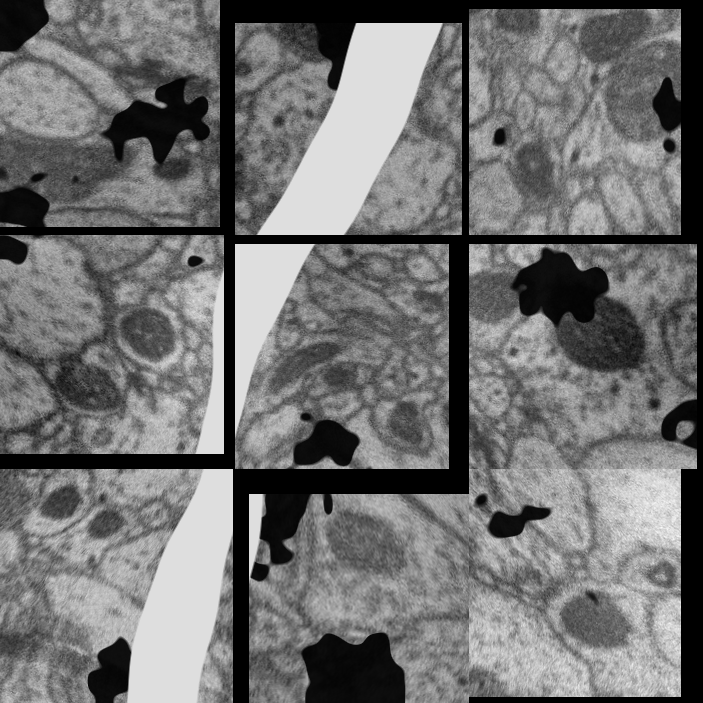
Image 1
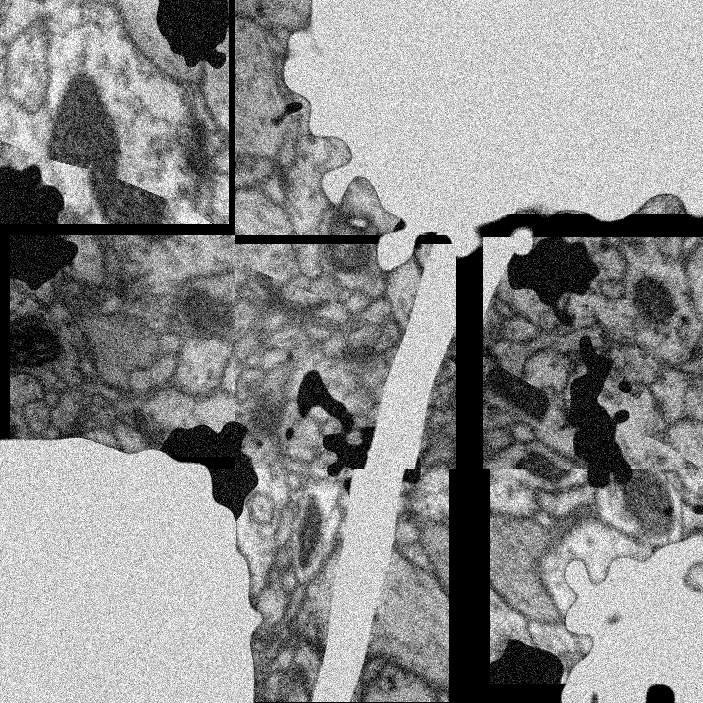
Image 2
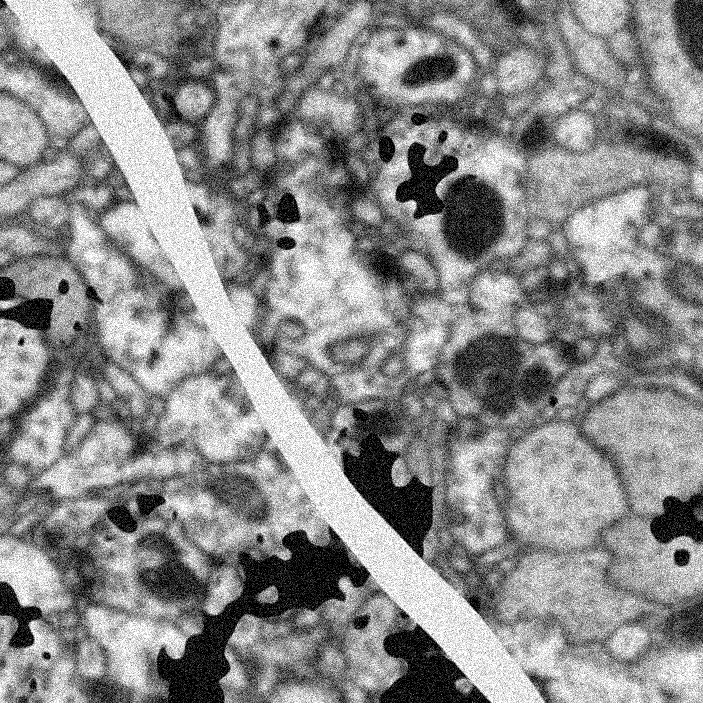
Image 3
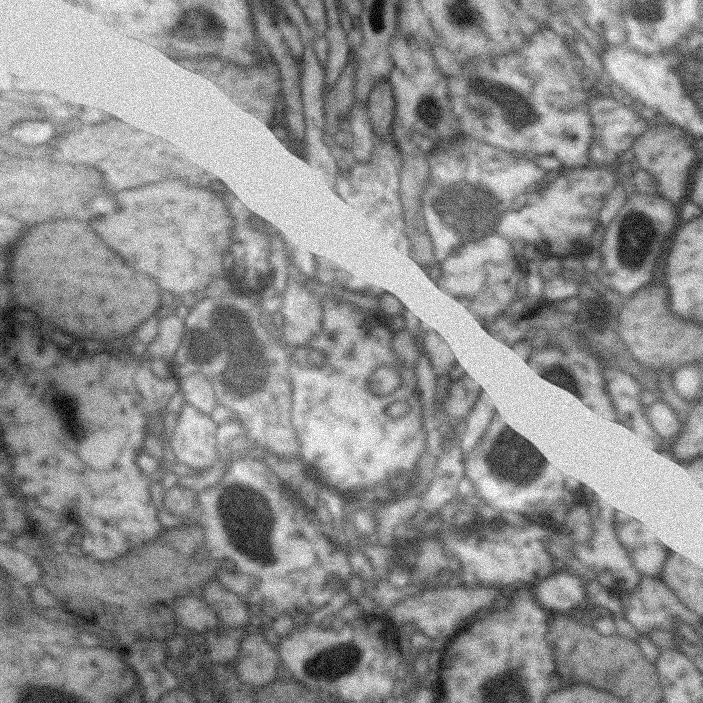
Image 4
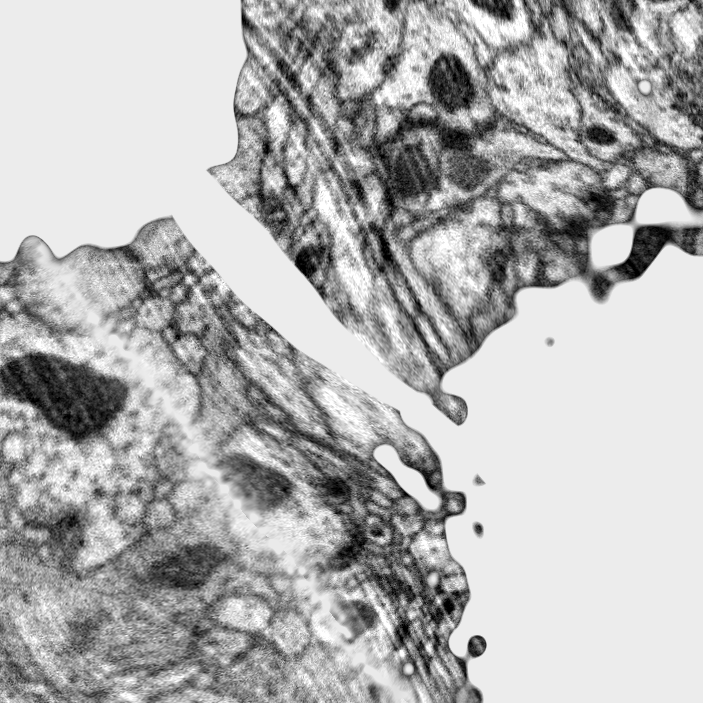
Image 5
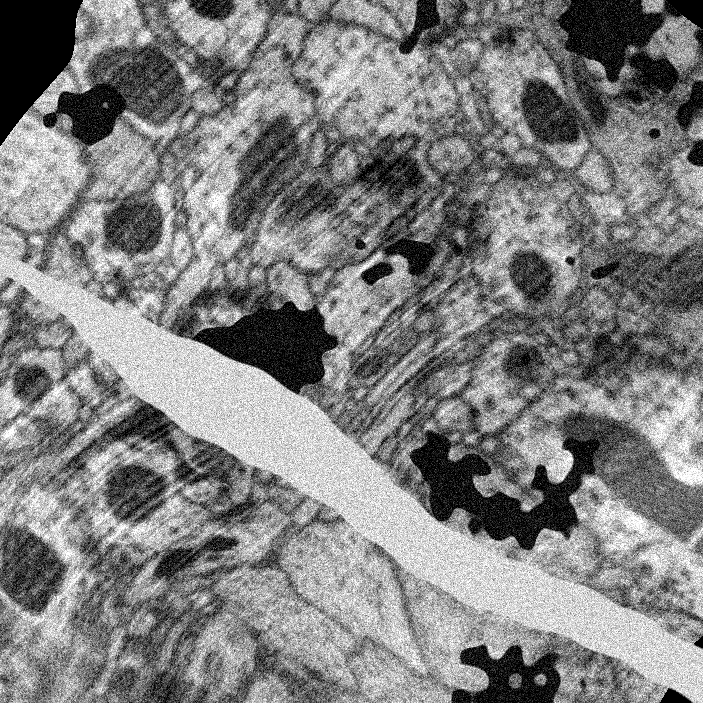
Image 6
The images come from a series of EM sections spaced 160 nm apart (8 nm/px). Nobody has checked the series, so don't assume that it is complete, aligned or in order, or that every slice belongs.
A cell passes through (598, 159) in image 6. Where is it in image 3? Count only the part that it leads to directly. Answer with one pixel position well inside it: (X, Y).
(518, 70)

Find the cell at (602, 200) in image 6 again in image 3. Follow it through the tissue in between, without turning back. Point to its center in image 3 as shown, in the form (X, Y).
(575, 130)

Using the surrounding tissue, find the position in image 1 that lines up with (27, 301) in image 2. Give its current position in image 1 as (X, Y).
(594, 148)

